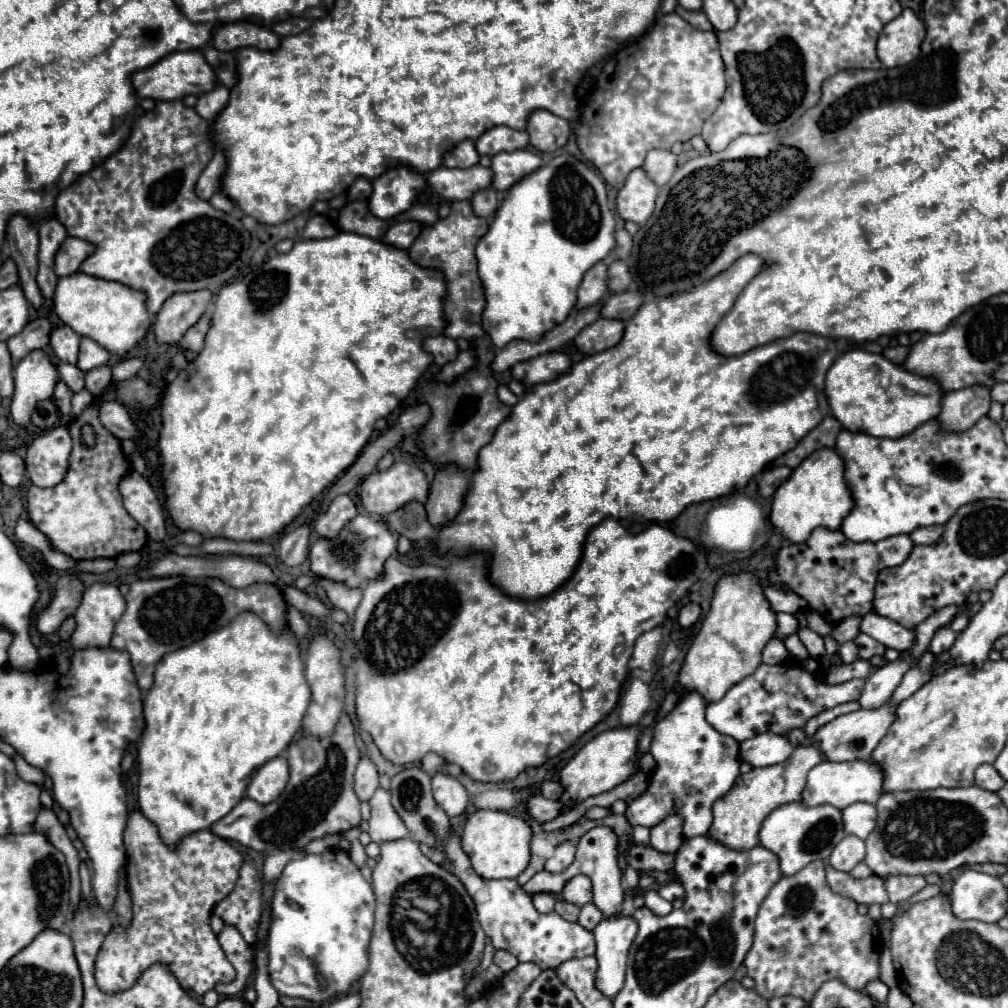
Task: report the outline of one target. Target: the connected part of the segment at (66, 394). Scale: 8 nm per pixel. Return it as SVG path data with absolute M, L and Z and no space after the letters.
M58 381L56 383L56 389L54 389L54 403L58 405L60 413L62 413L62 425L68 423L68 413L70 413L70 399L72 399L72 391L66 387L64 381Z

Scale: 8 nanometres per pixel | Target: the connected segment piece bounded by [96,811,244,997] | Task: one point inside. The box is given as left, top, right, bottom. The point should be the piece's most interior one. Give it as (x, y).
(173, 893)

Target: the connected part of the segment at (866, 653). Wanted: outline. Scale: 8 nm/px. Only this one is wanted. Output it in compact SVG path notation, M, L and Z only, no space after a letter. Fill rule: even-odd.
M858 633L856 639L854 639L854 643L858 645L858 657L866 659L866 661L872 655L884 655L884 651L886 651L886 647L882 647L882 643L878 643L876 639L872 639L866 633Z

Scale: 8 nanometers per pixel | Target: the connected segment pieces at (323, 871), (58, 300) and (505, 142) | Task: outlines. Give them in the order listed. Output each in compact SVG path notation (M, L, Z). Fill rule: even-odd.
M342 849L328 851L326 855L304 855L292 859L274 885L272 897L272 921L268 929L266 949L268 949L268 973L270 983L280 995L300 997L312 1003L326 1003L338 993L348 993L348 989L366 973L370 955L370 935L368 927L374 925L374 891L364 881L360 869L350 861L348 853ZM316 971L324 973L328 989L320 989L316 981Z
M86 273L62 277L54 291L54 313L80 337L90 337L108 353L124 357L148 331L150 313L144 305L144 295L122 283L96 279Z
M504 125L492 127L484 135L476 139L476 151L480 155L496 155L500 151L516 151L524 149L528 145L528 133L526 131L516 131Z

